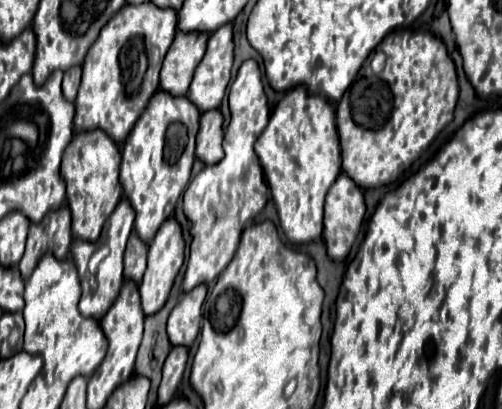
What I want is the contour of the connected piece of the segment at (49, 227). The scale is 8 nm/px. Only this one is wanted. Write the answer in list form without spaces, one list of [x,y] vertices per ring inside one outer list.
[[[60,208],[49,212],[47,216],[41,220],[38,224],[32,223],[29,226],[29,236],[27,236],[27,248],[25,248],[25,254],[19,262],[19,270],[21,270],[21,276],[27,278],[31,276],[35,264],[39,262],[39,258],[47,252],[51,252],[57,259],[63,260],[66,258],[69,247],[72,240],[69,240],[71,234],[71,213],[69,208]]]

